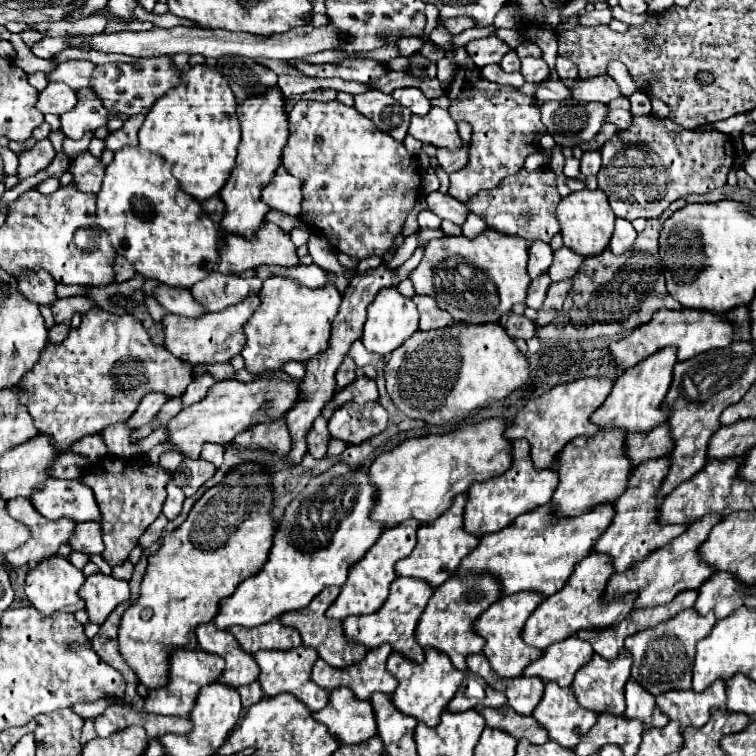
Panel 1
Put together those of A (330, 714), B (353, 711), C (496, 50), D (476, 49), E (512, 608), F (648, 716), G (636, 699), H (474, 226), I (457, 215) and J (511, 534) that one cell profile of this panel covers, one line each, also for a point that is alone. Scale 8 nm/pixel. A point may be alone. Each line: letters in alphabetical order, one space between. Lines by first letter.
A B
C D
E
F G
H
I
J

